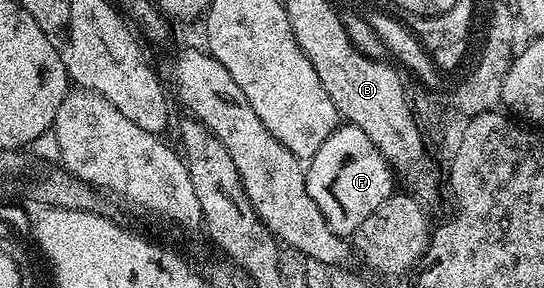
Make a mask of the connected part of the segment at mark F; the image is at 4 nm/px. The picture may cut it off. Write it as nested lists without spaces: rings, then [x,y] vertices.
[[[340,124],[317,147],[317,155],[306,162],[307,190],[313,203],[325,215],[325,223],[339,237],[350,238],[389,199],[393,192],[393,170],[387,160],[377,151],[373,139],[356,125]]]

